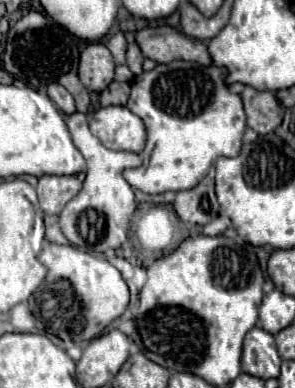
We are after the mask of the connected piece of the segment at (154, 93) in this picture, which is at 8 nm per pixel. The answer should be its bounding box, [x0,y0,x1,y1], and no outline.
[125,60,245,194]

